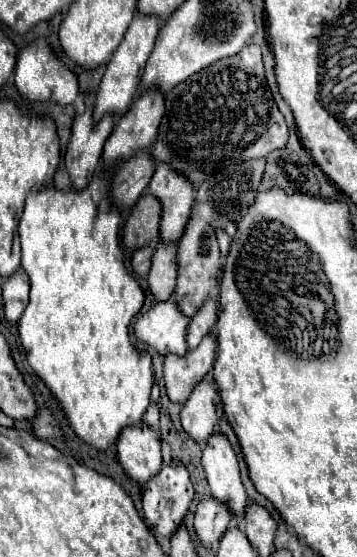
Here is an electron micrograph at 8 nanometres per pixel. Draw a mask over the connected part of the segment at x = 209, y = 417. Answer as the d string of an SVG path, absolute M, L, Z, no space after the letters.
M207 375L203 383L199 383L193 389L191 397L183 405L181 425L193 441L203 445L207 437L215 433L215 427L219 427L221 417L223 417L221 399L211 375Z

